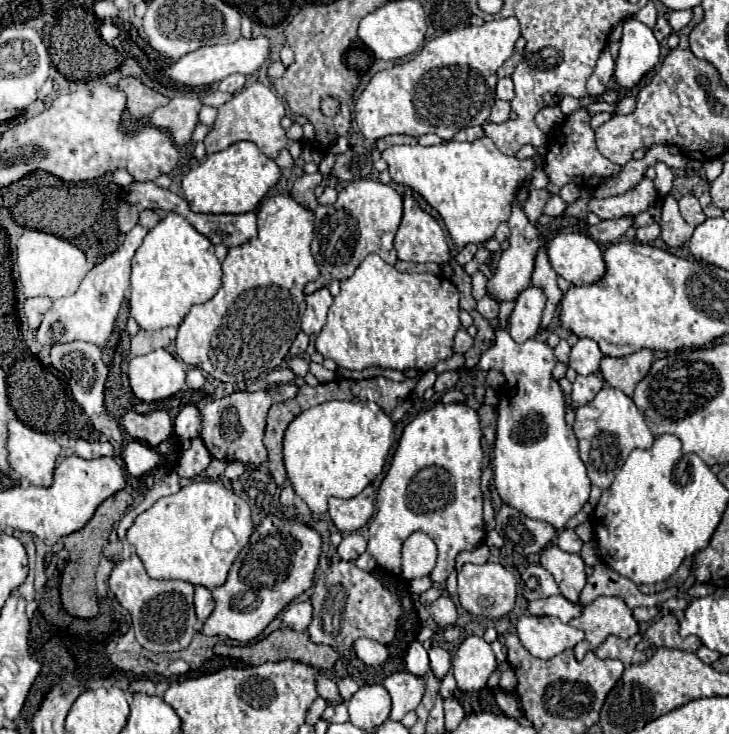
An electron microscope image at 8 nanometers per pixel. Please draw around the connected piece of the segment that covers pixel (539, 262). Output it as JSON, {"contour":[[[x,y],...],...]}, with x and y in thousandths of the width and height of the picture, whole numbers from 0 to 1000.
{"contour":[[[743,338],[735,349],[735,362],[733,362],[733,373],[730,373],[730,384],[735,390],[741,390],[746,398],[749,398],[749,420],[746,420],[746,428],[743,428],[743,439],[741,439],[741,450],[752,450],[763,425],[765,425],[765,414],[771,409],[771,398],[763,387],[763,371],[757,365],[757,360],[752,357],[752,346],[749,341]]]}

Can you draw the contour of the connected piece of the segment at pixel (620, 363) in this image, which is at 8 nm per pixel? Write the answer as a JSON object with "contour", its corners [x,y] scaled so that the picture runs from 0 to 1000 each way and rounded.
{"contour":[[[875,477],[864,485],[853,485],[853,488],[829,485],[823,504],[826,504],[829,518],[840,529],[848,529],[859,540],[867,540],[872,523],[889,510],[894,490],[897,490],[897,482],[892,477]]]}

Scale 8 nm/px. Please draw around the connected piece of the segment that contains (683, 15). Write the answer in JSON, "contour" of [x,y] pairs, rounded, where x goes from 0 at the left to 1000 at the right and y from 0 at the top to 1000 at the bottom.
{"contour":[[[930,14],[930,16],[919,16],[919,35],[925,38],[925,44],[936,41],[947,27],[949,27],[949,14]]]}

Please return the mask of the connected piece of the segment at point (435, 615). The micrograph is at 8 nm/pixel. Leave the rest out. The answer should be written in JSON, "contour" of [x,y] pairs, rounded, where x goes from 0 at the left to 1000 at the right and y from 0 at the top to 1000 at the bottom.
{"contour":[[[604,812],[595,823],[587,823],[584,831],[593,839],[593,845],[601,847],[604,853],[609,853],[609,856],[620,853],[626,847],[626,842],[628,842],[626,826],[623,826],[623,820],[615,812]]]}

